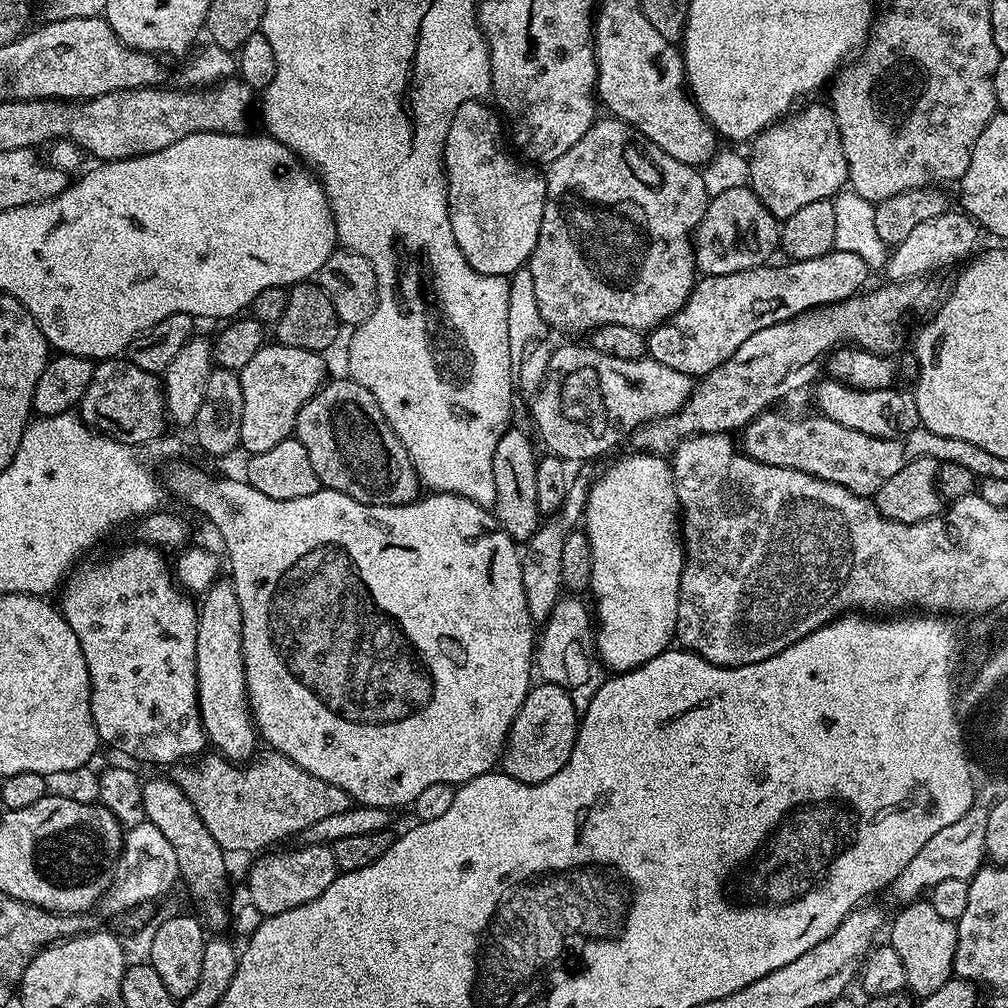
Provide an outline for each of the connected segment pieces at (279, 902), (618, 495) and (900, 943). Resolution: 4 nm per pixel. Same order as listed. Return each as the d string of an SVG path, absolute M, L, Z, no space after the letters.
M305 844L295 847L285 852L272 850L261 855L257 859L261 860L248 872L248 896L253 906L261 912L261 917L277 916L286 910L294 910L294 906L302 906L318 898L318 894L322 894L322 890L326 890L326 886L336 880L338 869L329 845Z
M629 451L629 456L616 460L597 480L591 481L588 490L588 501L584 507L582 517L582 531L588 536L590 542L590 558L592 559L592 582L590 585L590 596L596 599L594 604L594 635L596 637L596 654L605 669L613 673L629 672L632 668L642 666L650 662L658 654L668 651L676 634L676 623L678 622L678 602L680 601L680 583L684 573L684 542L682 539L682 513L676 483L672 477L672 465L663 456L656 456L653 452Z
M921 898L899 909L896 917L891 917L892 937L890 943L898 950L898 958L902 958L902 967L906 970L906 988L913 997L923 998L934 994L938 986L953 979L954 958L958 946L958 934L953 921L940 917L934 906L927 899Z

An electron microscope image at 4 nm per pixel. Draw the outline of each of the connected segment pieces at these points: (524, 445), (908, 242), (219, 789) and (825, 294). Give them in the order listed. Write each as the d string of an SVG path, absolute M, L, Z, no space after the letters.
M509 426L502 438L498 438L498 446L494 446L494 515L501 530L517 542L530 539L542 523L542 513L538 510L538 485L534 479L537 459L538 452L532 449L531 440L516 426Z
M949 210L938 214L938 218L926 218L926 222L920 223L907 238L902 238L902 242L891 249L886 265L887 279L899 282L924 278L935 268L944 268L963 256L971 257L977 251L976 243L980 236L980 225L963 210Z
M269 751L268 756L261 755L251 762L241 764L219 754L208 755L204 754L191 762L181 763L175 769L177 772L174 773L174 779L194 806L194 810L198 810L202 822L206 822L206 830L214 834L214 842L218 842L218 846L223 848L225 853L263 853L279 845L276 844L279 840L284 840L287 836L299 837L300 832L306 830L306 826L314 826L314 822L322 822L322 818L330 818L330 814L342 814L342 810L350 807L350 797L346 790L320 778L314 778L297 764L290 763L280 752Z
M833 250L822 254L822 258L784 262L781 268L772 267L751 268L734 274L697 279L684 308L647 333L648 356L662 362L662 366L670 366L670 370L678 370L693 378L703 378L718 366L722 366L722 362L729 360L734 350L738 350L738 346L742 346L742 342L750 338L750 334L766 326L793 320L795 316L813 308L824 308L828 304L848 300L863 289L860 287L867 282L870 275L868 264L862 262L858 254L850 254L846 250Z

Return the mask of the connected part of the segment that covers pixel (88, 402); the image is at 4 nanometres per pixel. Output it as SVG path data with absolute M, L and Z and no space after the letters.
M120 356L96 364L86 394L79 402L78 414L87 426L126 445L141 446L151 440L159 441L168 427L161 379Z

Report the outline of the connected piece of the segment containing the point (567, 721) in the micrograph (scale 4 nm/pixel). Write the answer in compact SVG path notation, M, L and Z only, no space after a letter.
M537 683L529 688L518 714L508 731L508 741L504 743L502 757L502 770L510 778L514 778L523 784L537 784L546 782L546 778L554 778L562 766L570 758L570 750L574 750L576 730L578 727L578 707L572 701L572 694L565 688L559 688L553 684Z

